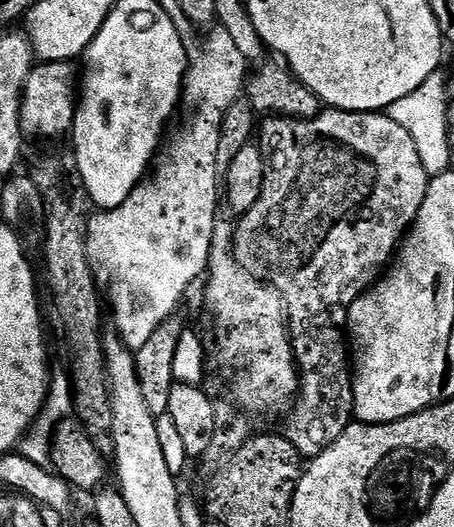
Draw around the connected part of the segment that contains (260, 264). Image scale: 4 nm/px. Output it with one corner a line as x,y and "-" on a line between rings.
324,108
312,118
294,119
270,116
264,121
261,123
260,133
262,132
262,138
265,142
263,145
268,151
269,166
264,179
264,191
258,200
258,204
254,204
254,208
247,210
237,221
240,223
236,226
236,234
234,230
232,252
236,255
236,262
241,270
244,270
251,278
267,282
284,299
286,321
290,327
290,341
294,347
300,376
299,398
294,409
287,415
289,418
286,436
290,440
290,444
294,444
294,448
299,454
305,459
311,460
326,448
330,448
330,444
334,444
334,440
338,440
338,436
342,436
344,429
351,426
354,421
354,407
352,405
353,371
350,369
350,354
345,343
344,346
340,343
339,332
332,330
332,314
338,313
339,310
341,313
347,308
358,295
363,294
376,281
381,271
391,263
394,251
399,247
406,231
415,222
416,213
422,208
422,200
426,200
430,177
426,168
423,167
422,160
419,159
416,144
410,134
394,123
387,113

